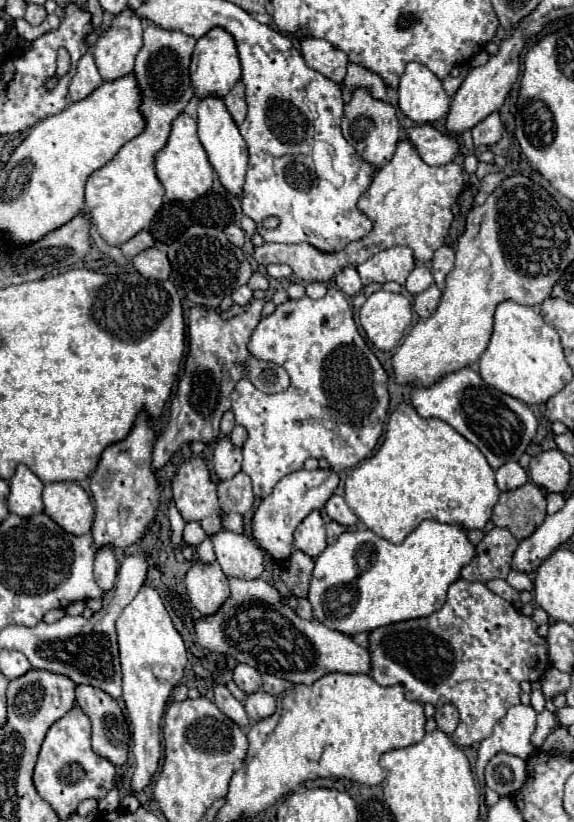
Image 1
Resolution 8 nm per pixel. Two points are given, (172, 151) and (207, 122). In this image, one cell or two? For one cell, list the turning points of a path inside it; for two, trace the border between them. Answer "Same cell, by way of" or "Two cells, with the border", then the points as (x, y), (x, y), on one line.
Two cells, with the border (199, 100), (198, 137), (202, 147), (204, 147), (204, 151), (206, 151), (208, 161), (212, 165), (216, 177)

